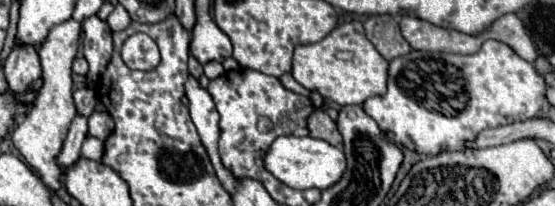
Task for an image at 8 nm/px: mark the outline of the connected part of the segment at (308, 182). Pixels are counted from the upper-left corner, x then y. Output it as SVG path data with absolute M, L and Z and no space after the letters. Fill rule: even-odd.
M280 136L280 138L276 138L264 156L264 164L280 182L284 182L296 190L306 190L306 188L326 190L326 188L334 186L346 170L344 152L340 148L336 148L324 140L316 140L312 136L304 136L304 138Z

